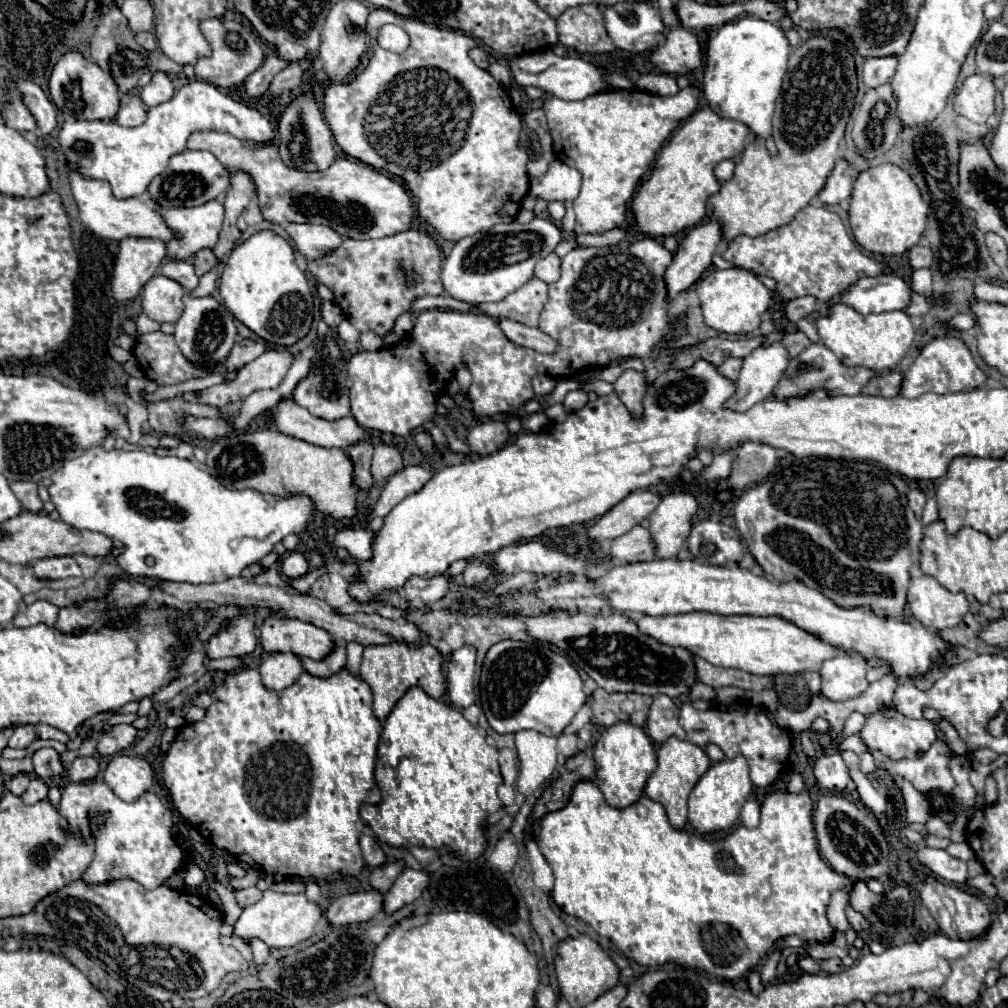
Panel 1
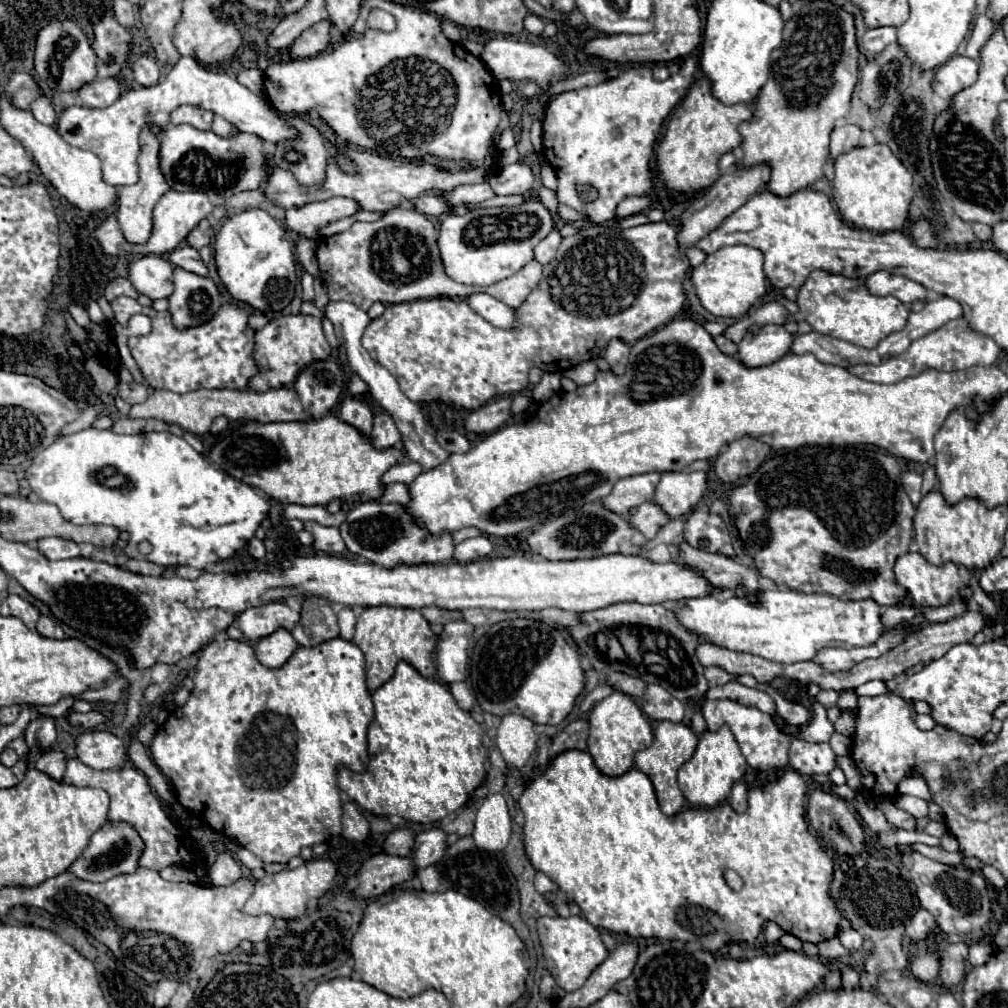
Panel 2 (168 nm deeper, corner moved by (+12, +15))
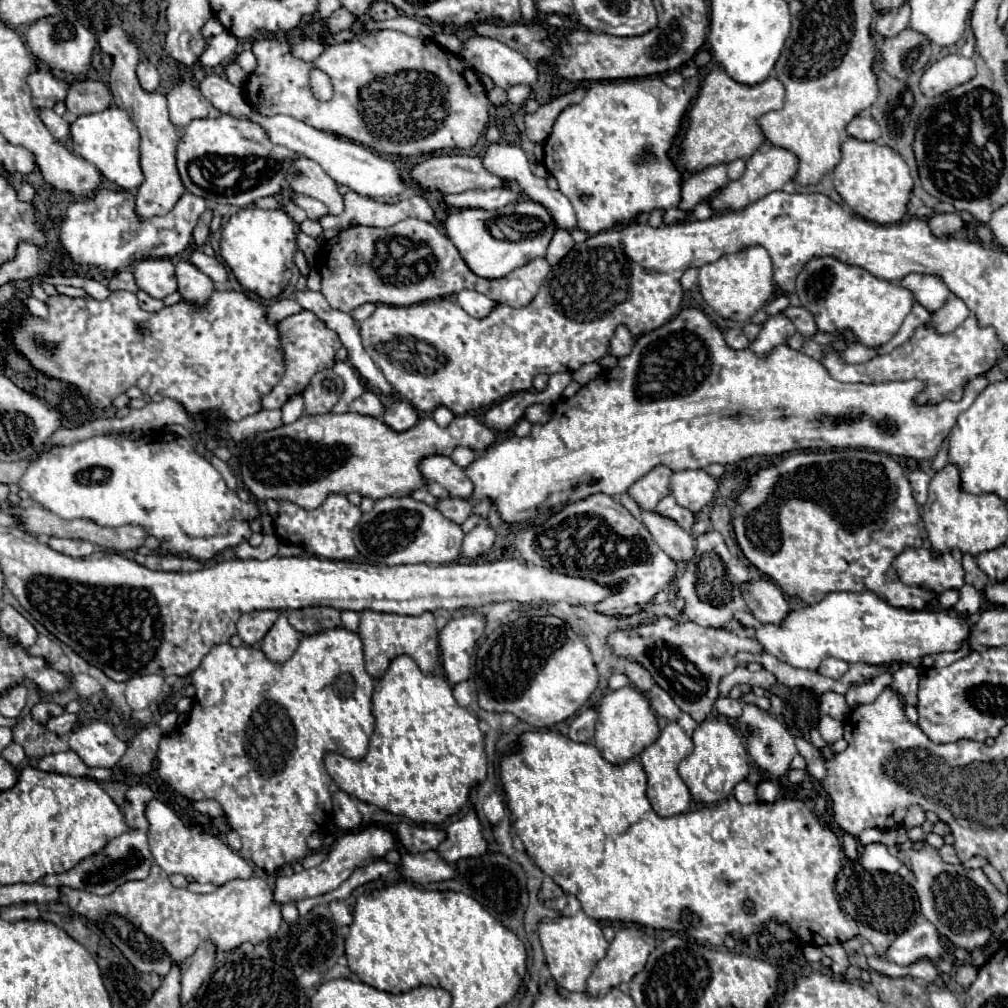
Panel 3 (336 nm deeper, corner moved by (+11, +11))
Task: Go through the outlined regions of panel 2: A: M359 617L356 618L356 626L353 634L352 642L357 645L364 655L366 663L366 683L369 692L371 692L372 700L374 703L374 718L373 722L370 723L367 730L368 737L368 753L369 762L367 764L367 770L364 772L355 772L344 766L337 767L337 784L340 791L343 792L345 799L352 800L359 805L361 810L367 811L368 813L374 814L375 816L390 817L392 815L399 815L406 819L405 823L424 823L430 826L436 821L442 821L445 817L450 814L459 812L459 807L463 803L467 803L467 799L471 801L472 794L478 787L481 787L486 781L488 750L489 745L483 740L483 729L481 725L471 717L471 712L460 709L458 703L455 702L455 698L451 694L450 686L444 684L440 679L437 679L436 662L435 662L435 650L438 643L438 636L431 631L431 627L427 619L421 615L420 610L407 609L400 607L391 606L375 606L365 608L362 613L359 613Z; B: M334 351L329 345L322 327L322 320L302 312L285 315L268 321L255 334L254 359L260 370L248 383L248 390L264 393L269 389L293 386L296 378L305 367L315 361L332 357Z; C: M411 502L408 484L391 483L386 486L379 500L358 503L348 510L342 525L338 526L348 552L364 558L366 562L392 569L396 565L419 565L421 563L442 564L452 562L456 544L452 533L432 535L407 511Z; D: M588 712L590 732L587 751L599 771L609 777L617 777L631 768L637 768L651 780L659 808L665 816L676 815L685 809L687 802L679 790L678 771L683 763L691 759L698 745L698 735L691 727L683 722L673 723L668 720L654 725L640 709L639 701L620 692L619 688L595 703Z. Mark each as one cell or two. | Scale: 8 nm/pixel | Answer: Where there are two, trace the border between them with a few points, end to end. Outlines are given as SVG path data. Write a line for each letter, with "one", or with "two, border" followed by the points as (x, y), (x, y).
A: two, border (434, 678), (424, 676), (408, 662), (401, 660), (394, 667), (390, 677), (371, 692)
B: one
C: two, border (377, 501), (398, 502), (406, 506)
D: two, border (654, 725), (651, 742), (633, 757), (634, 767)

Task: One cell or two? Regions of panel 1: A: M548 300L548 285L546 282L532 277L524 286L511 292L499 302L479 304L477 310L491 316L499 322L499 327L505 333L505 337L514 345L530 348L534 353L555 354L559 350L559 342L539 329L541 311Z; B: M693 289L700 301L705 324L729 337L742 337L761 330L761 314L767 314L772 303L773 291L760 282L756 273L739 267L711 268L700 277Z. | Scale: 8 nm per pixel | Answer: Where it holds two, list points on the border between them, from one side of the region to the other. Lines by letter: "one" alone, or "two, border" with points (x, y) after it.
A: two, border (497, 320), (507, 318), (525, 325), (537, 327)
B: one

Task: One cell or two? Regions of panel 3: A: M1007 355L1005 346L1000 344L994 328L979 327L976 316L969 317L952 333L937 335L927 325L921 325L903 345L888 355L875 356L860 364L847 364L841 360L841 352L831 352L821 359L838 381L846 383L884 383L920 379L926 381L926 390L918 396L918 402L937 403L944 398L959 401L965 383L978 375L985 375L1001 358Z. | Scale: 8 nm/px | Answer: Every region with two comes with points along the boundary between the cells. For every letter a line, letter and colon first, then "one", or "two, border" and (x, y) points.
A: one

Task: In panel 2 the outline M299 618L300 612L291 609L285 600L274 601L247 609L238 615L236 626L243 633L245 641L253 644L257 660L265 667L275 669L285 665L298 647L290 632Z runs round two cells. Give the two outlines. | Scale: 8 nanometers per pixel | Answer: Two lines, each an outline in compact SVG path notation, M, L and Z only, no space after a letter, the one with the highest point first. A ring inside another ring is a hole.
M285 600L274 601L247 609L238 615L236 626L243 633L245 641L253 644L280 628L291 632L299 618L300 612L291 609Z
M280 628L259 639L253 646L257 660L265 667L275 669L287 663L296 651L298 643L287 629Z

